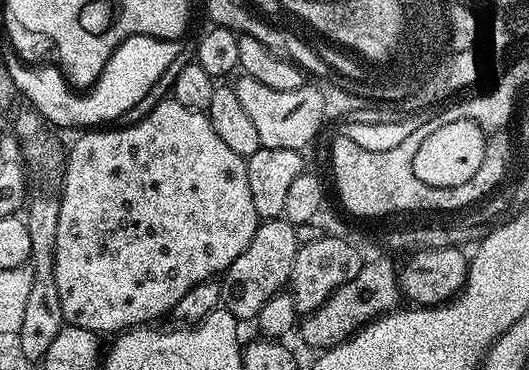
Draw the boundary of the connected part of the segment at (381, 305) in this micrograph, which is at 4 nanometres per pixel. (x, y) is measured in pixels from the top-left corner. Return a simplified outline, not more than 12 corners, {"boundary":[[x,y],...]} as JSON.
{"boundary":[[390,256],[364,260],[298,322],[314,351],[349,340],[400,304]]}

